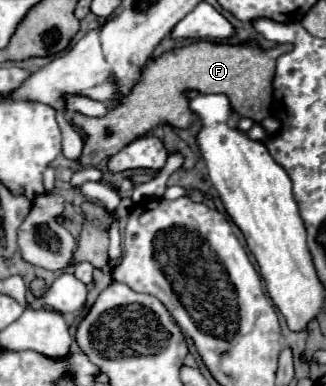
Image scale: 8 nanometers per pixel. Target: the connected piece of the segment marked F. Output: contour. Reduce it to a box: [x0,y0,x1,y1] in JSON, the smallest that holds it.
[71,41,291,167]

